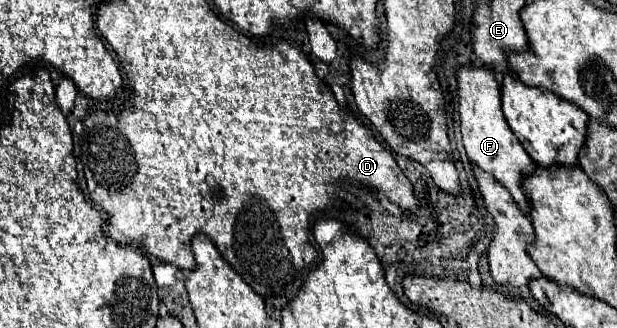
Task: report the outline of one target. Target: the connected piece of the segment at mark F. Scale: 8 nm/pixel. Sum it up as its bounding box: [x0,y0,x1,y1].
[456,65,534,213]

